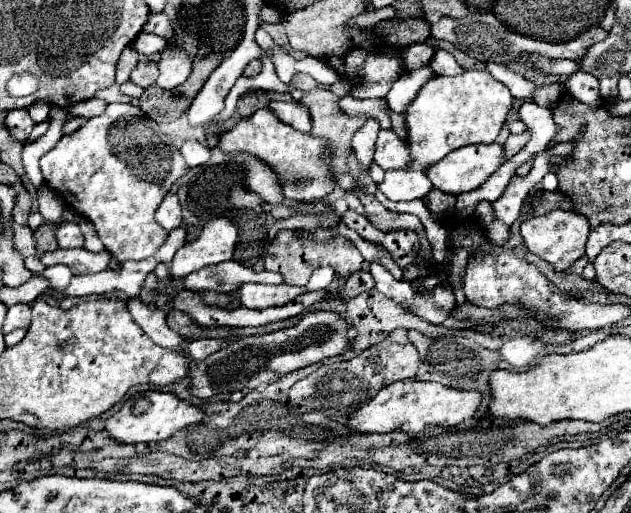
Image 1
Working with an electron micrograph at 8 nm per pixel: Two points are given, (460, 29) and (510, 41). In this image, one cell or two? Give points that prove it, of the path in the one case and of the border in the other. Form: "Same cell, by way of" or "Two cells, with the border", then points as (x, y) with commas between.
Same cell, by way of (485, 35)

